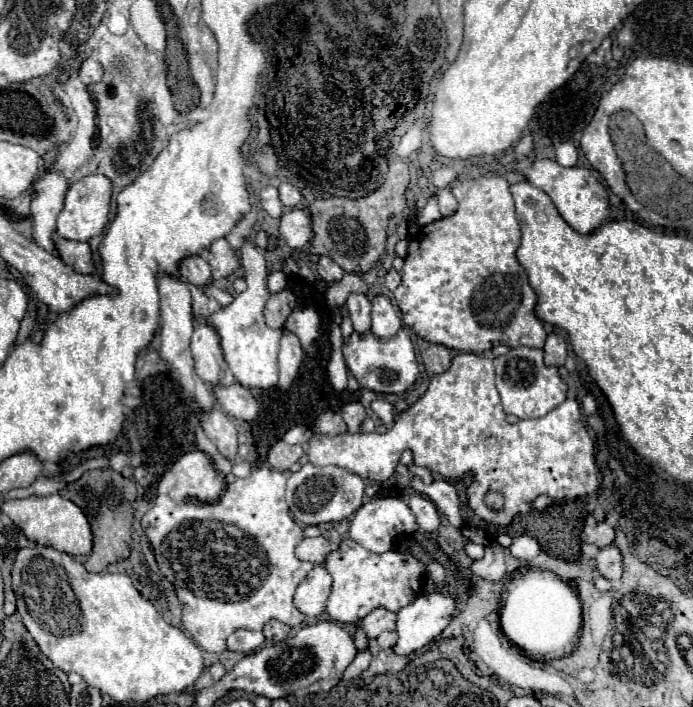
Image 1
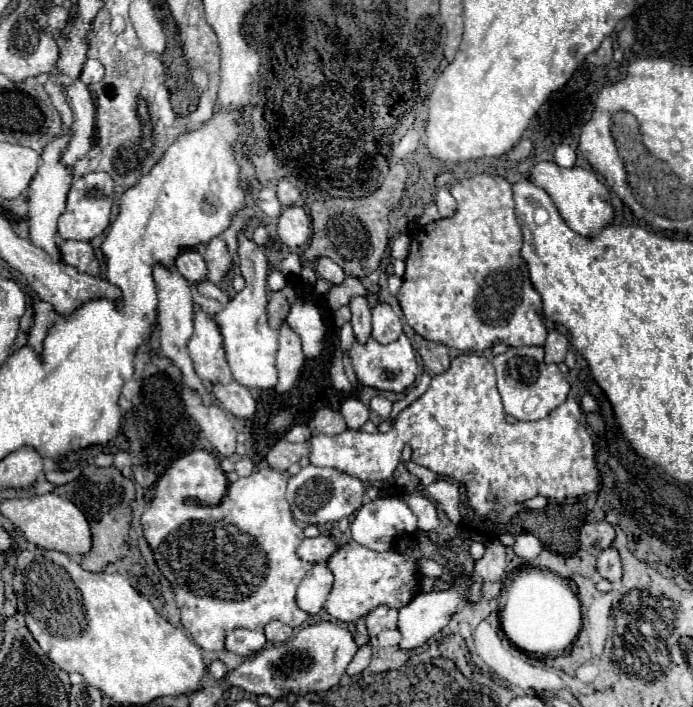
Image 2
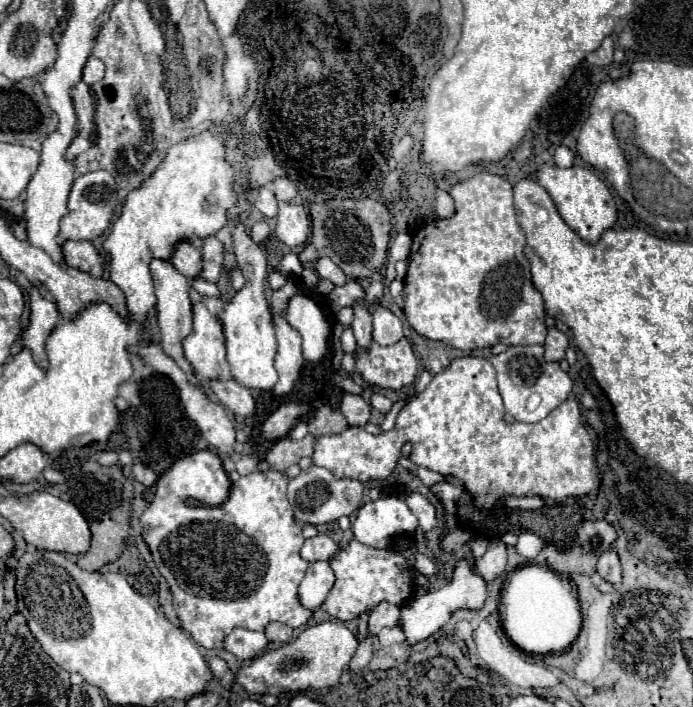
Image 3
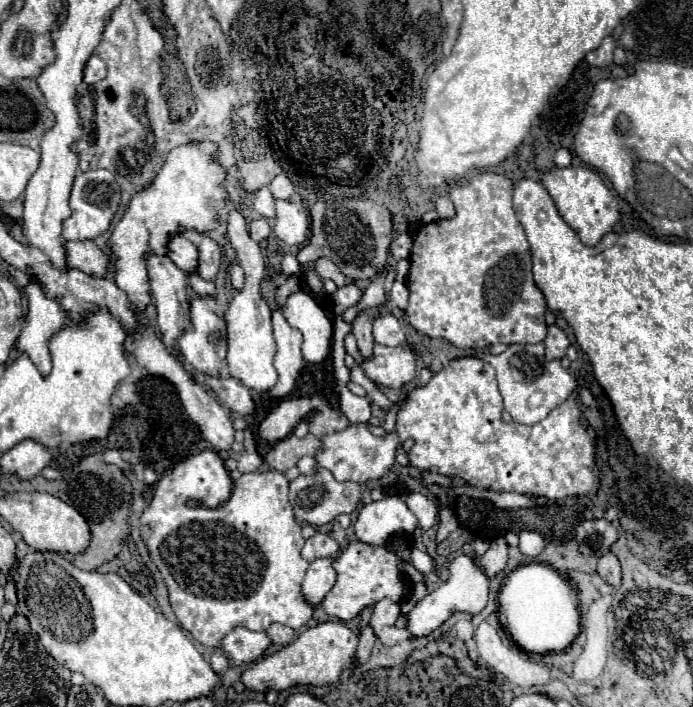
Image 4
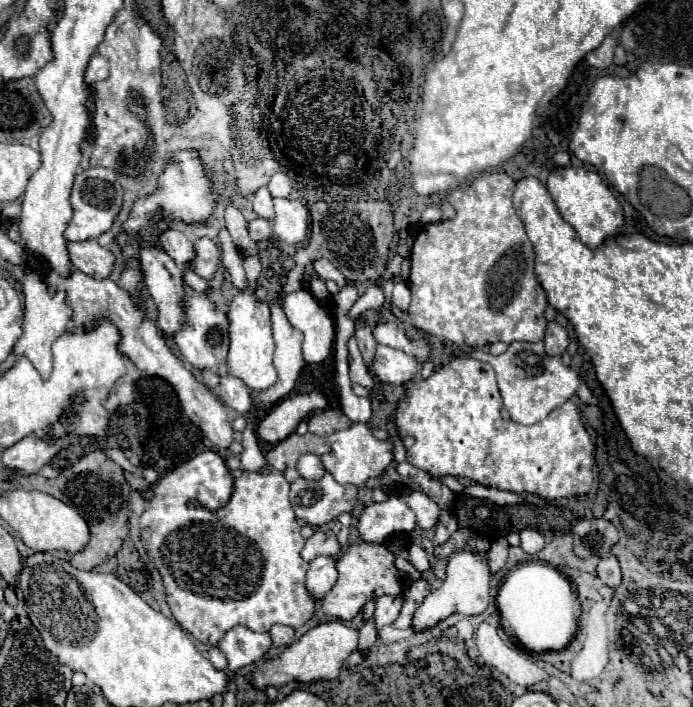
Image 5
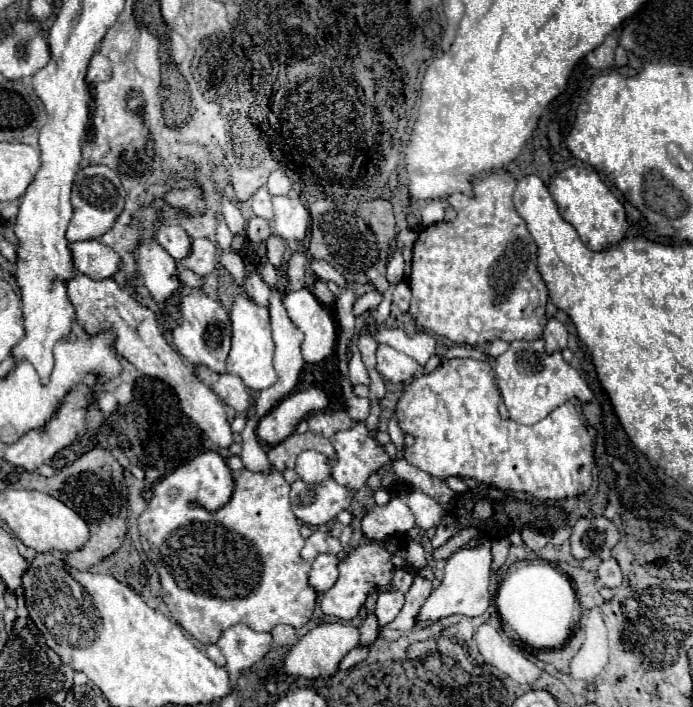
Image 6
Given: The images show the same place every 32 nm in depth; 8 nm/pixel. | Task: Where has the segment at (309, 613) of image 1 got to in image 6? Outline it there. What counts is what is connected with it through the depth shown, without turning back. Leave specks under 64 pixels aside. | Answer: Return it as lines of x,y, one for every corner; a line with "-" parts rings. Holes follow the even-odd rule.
320,554
312,562
312,570
308,574
308,584
312,584
316,594
324,594
338,578
338,558
334,554

